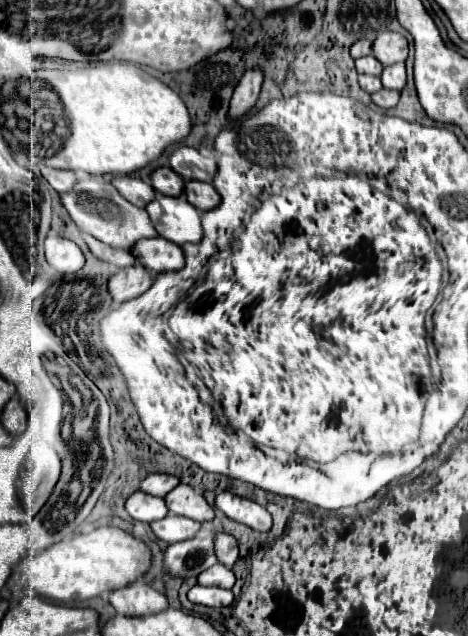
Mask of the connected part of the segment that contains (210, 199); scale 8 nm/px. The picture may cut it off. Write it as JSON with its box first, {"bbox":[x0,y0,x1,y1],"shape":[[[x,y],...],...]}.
{"bbox":[184,180,220,210],"shape":[[[196,180],[186,182],[184,194],[186,194],[188,202],[192,206],[196,206],[198,210],[212,210],[212,208],[216,208],[220,204],[220,194],[208,182],[196,182]]]}

